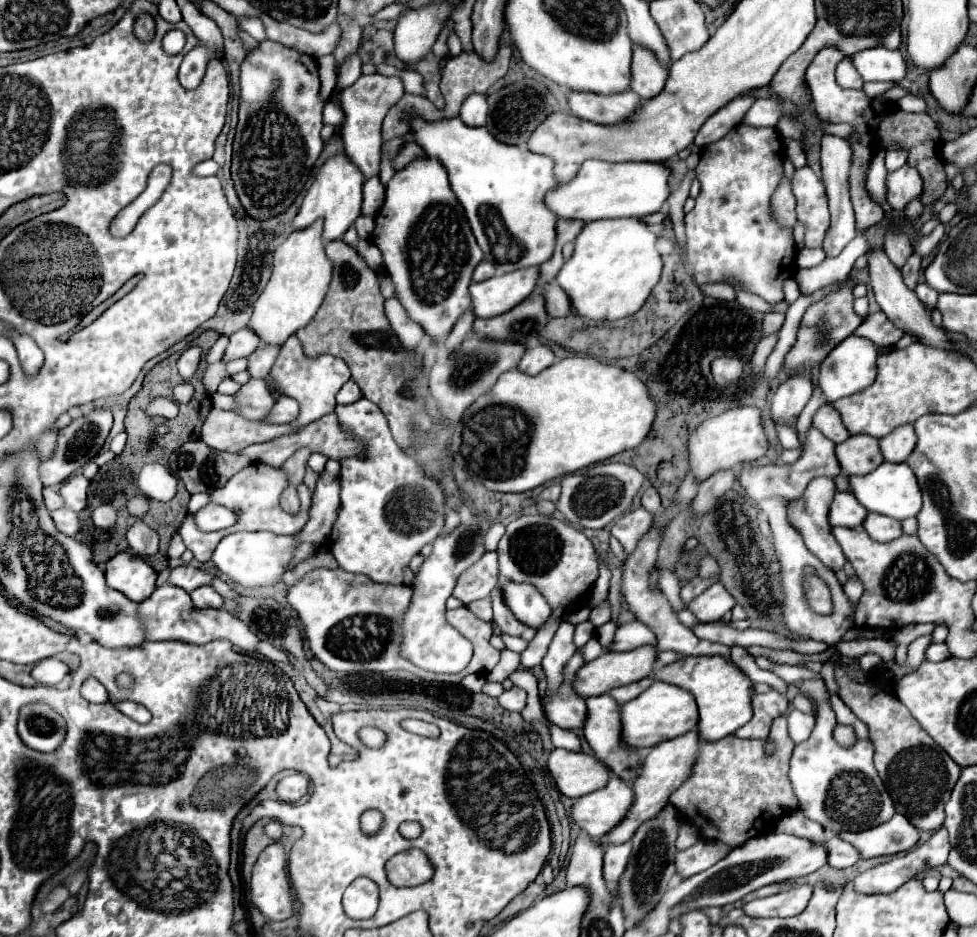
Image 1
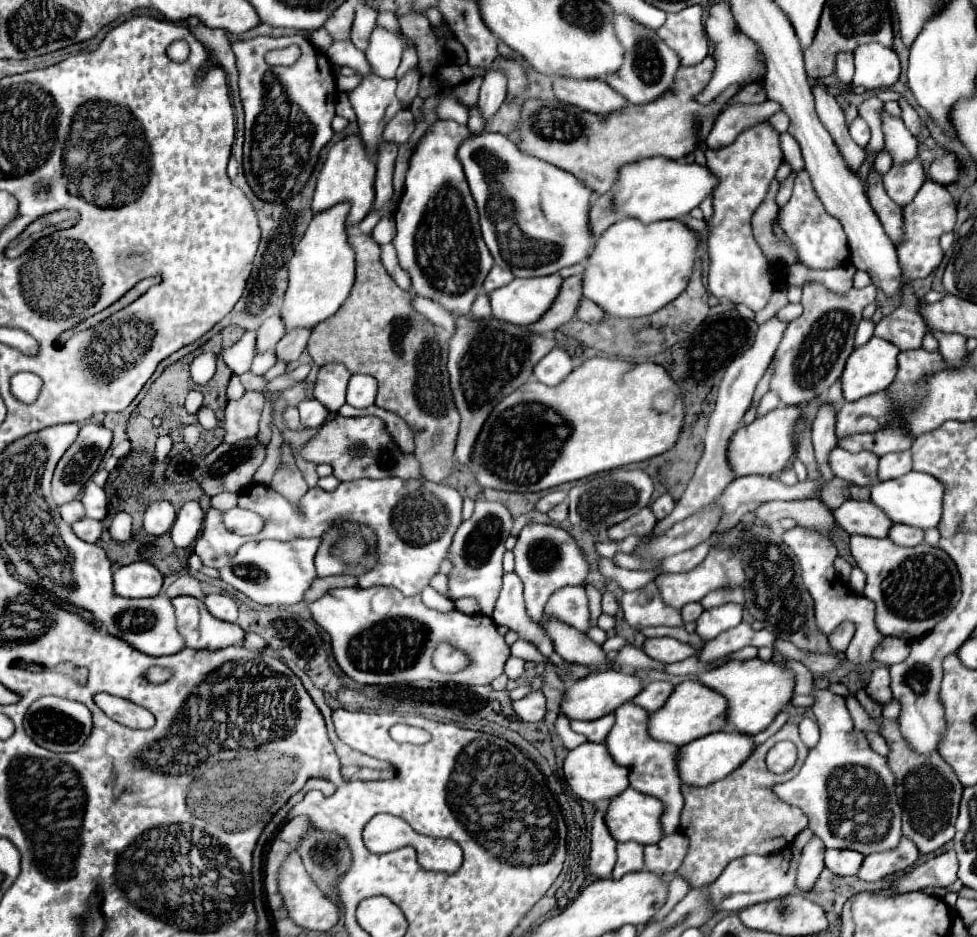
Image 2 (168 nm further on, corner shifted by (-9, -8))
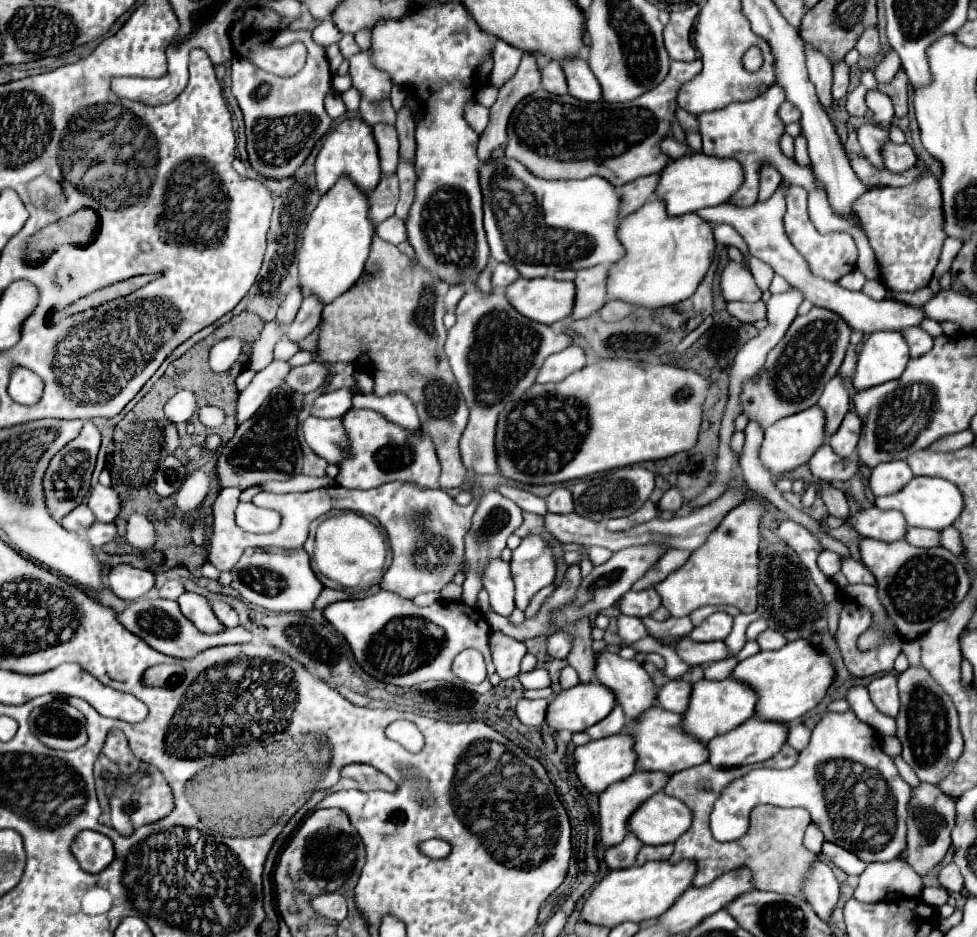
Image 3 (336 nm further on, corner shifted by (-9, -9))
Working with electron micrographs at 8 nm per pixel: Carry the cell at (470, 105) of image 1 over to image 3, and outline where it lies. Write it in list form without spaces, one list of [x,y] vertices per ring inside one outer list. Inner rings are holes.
[[[501,39],[495,43],[495,49],[493,49],[495,65],[493,65],[493,71],[489,75],[489,81],[493,87],[501,87],[517,71],[521,55],[523,55],[523,51],[503,43]]]

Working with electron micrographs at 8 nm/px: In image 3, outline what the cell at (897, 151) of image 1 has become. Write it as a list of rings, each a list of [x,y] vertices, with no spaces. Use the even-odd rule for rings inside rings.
[[[867,91],[865,101],[867,101],[867,107],[873,111],[875,123],[887,127],[893,121],[893,117],[895,117],[893,103],[891,103],[891,99],[885,93],[881,93],[881,91]]]

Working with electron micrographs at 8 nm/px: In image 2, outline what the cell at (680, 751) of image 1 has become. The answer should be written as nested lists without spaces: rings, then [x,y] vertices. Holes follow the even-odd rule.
[[[719,730],[713,734],[707,734],[695,742],[689,742],[677,752],[677,770],[681,784],[693,784],[693,786],[709,786],[711,782],[725,778],[729,772],[735,770],[735,766],[743,764],[747,760],[747,754],[755,748],[753,740],[739,732]]]

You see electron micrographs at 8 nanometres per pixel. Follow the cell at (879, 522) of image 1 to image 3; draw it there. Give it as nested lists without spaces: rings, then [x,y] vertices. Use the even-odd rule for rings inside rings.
[[[911,527],[905,535],[905,539],[915,545],[915,547],[937,547],[939,543],[939,531],[931,531],[931,529],[919,529],[919,527]]]

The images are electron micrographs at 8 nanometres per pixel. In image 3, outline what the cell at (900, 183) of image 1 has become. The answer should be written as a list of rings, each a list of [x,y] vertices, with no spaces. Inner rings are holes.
[[[891,139],[883,143],[883,147],[881,147],[881,157],[883,157],[883,165],[885,165],[889,171],[893,171],[893,173],[907,171],[907,169],[911,169],[911,167],[915,165],[915,161],[917,161],[913,149],[911,149],[907,143],[897,145],[897,143],[893,143]]]

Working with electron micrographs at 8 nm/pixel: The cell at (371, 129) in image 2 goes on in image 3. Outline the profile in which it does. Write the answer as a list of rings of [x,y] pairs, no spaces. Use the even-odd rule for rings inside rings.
[[[371,49],[359,51],[349,59],[349,75],[353,79],[353,87],[371,101],[381,101],[391,93],[391,77],[375,67],[371,59]]]

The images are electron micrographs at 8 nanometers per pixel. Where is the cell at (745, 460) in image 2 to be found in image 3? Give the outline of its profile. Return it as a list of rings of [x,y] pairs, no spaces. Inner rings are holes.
[[[809,407],[795,415],[789,415],[765,431],[763,447],[761,447],[761,461],[775,473],[783,475],[801,465],[805,465],[813,451],[825,443],[825,415],[821,407]]]

